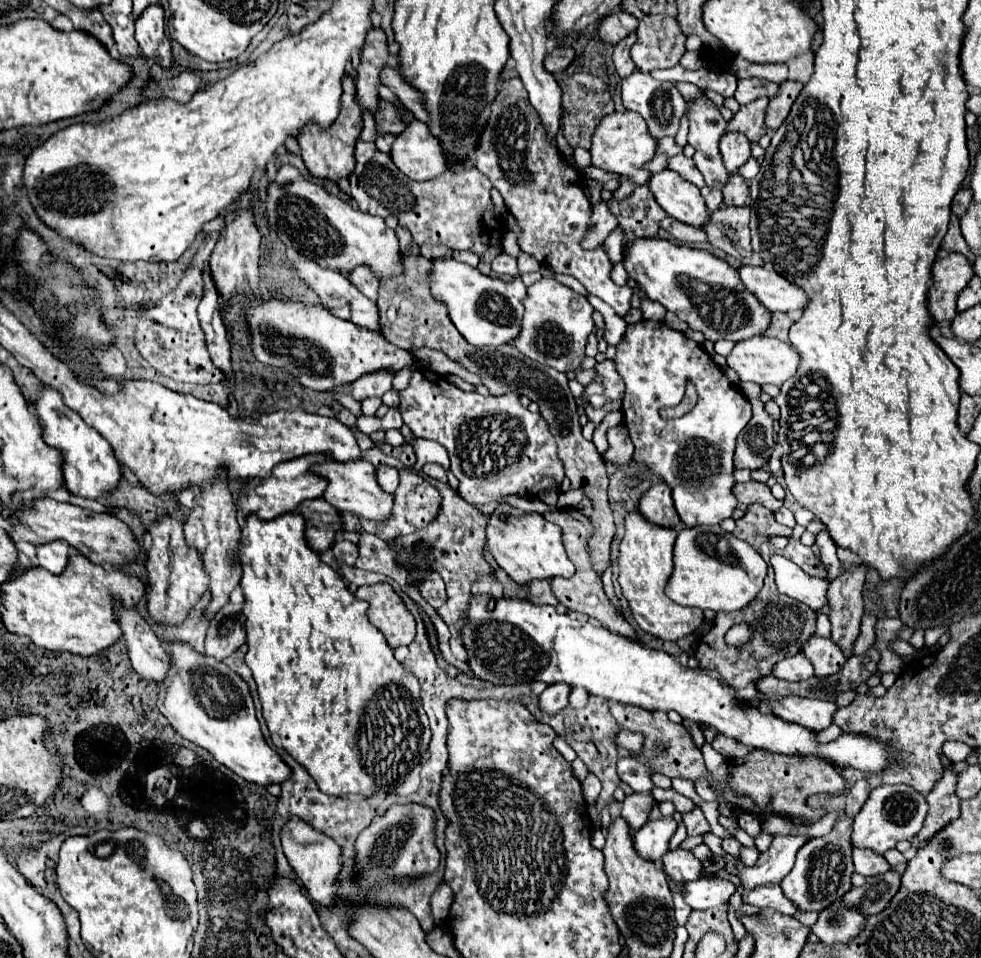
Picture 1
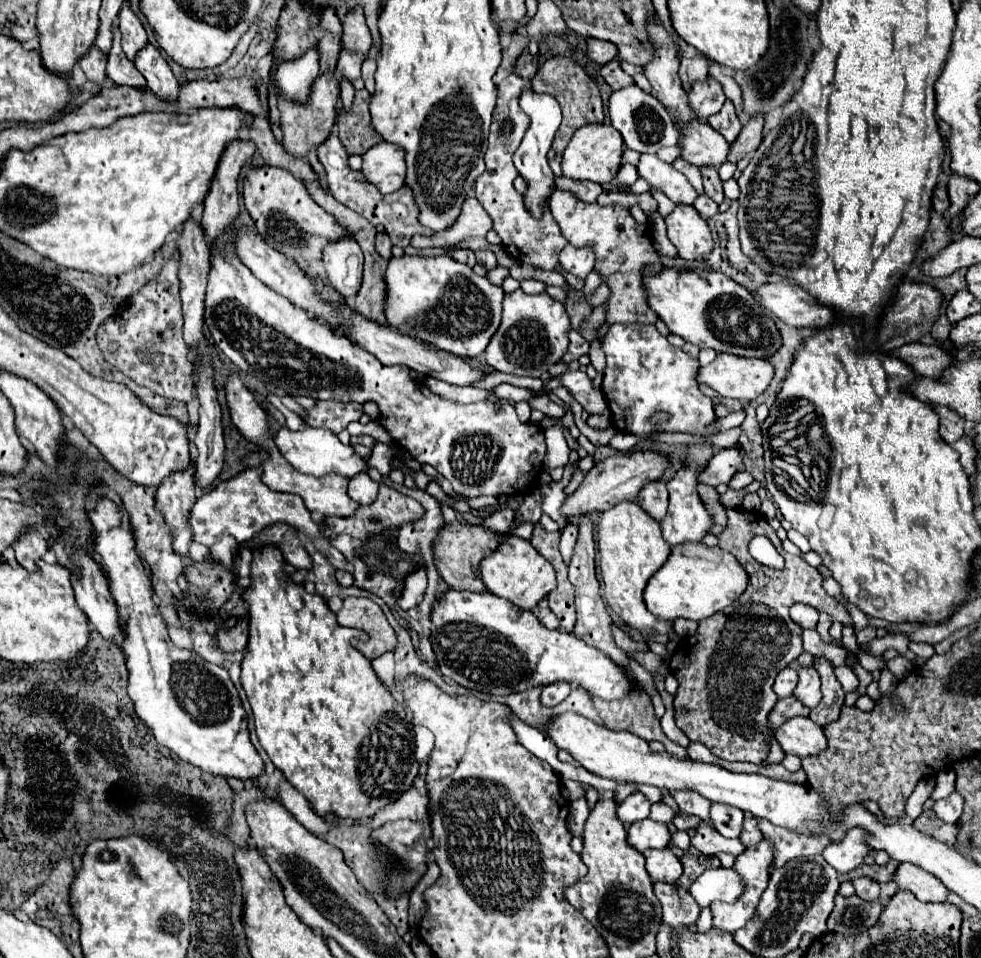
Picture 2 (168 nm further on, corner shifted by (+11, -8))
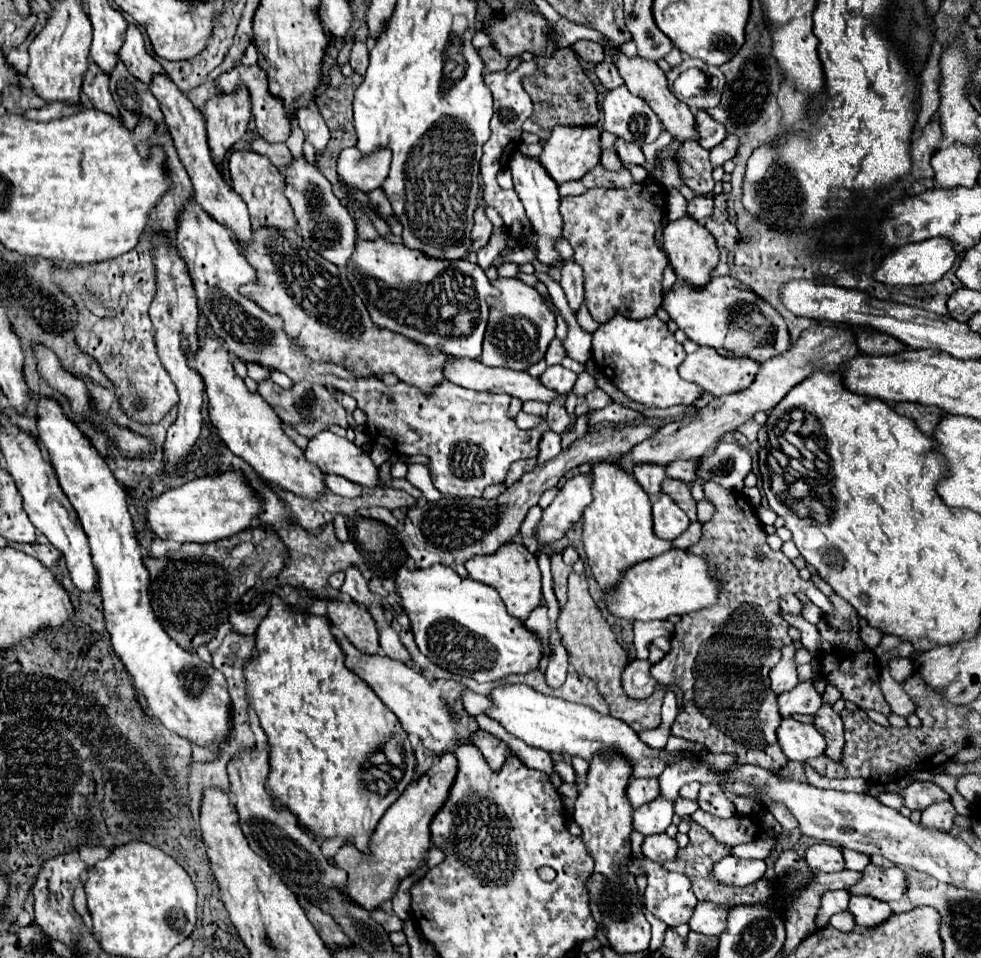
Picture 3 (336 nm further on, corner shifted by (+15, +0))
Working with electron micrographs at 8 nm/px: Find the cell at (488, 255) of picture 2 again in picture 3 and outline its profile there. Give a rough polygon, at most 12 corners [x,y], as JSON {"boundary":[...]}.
{"boundary":[[484,209],[474,213],[472,249],[482,249],[492,235]]}

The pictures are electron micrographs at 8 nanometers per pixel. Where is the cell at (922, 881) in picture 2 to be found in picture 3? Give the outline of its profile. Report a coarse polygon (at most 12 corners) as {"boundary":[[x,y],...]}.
{"boundary":[[868,865],[852,895],[900,901],[908,891],[906,869]]}

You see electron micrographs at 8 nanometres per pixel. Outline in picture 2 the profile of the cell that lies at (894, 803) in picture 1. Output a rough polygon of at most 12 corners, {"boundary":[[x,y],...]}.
{"boundary":[[848,831],[822,857],[840,875],[862,865],[868,855],[864,831]]}

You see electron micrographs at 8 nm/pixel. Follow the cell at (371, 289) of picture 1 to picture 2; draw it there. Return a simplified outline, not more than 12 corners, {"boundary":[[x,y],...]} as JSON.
{"boundary":[[354,239],[328,243],[330,283],[350,301],[362,283],[362,249]]}

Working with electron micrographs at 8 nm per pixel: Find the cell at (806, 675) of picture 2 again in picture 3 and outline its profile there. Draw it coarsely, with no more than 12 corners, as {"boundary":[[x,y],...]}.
{"boundary":[[802,681],[778,697],[782,717],[814,715],[822,695]]}

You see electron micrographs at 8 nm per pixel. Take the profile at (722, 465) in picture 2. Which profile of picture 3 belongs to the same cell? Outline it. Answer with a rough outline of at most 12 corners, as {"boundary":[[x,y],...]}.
{"boundary":[[700,459],[676,461],[666,467],[674,479],[694,481]]}

